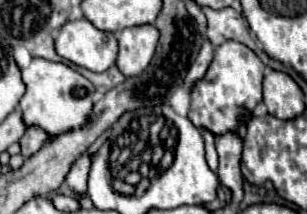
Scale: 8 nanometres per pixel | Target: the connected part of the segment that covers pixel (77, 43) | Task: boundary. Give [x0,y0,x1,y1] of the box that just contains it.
[56,18,118,72]

